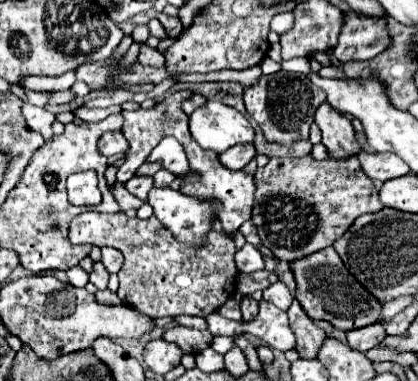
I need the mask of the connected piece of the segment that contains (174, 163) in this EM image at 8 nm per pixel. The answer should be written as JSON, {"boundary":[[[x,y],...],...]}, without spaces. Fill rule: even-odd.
{"boundary":[[[165,137],[165,139],[149,153],[147,161],[149,161],[149,163],[159,161],[159,163],[163,165],[163,169],[171,171],[173,175],[181,175],[181,173],[185,173],[187,167],[189,167],[189,163],[187,163],[187,159],[185,159],[183,147],[181,147],[179,141],[173,139],[173,137]]]}

